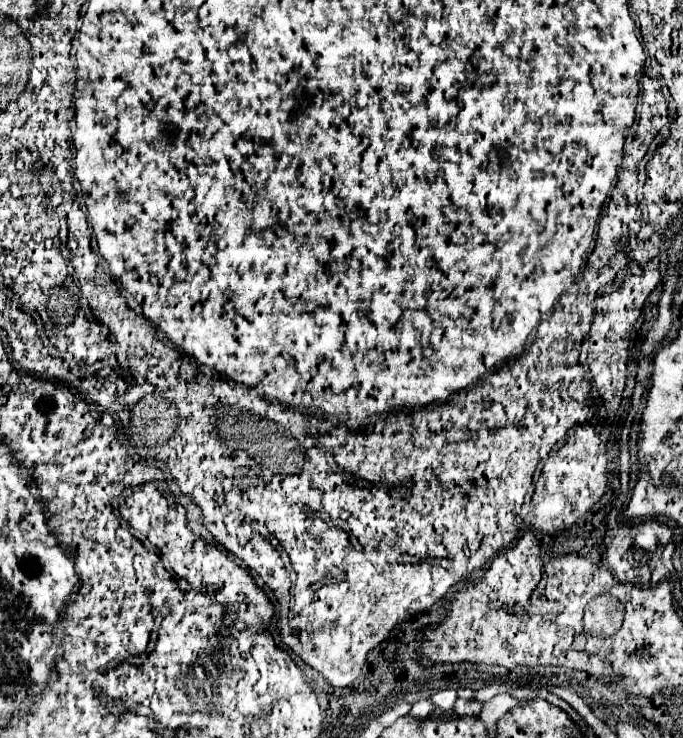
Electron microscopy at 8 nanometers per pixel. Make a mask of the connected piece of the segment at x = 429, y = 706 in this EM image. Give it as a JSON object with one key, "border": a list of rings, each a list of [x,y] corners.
{"border":[[[426,698],[426,700],[420,700],[418,704],[414,704],[410,714],[412,714],[412,716],[424,716],[424,718],[426,718],[426,716],[432,714],[432,710],[434,710],[434,704],[432,704],[432,700]]]}

